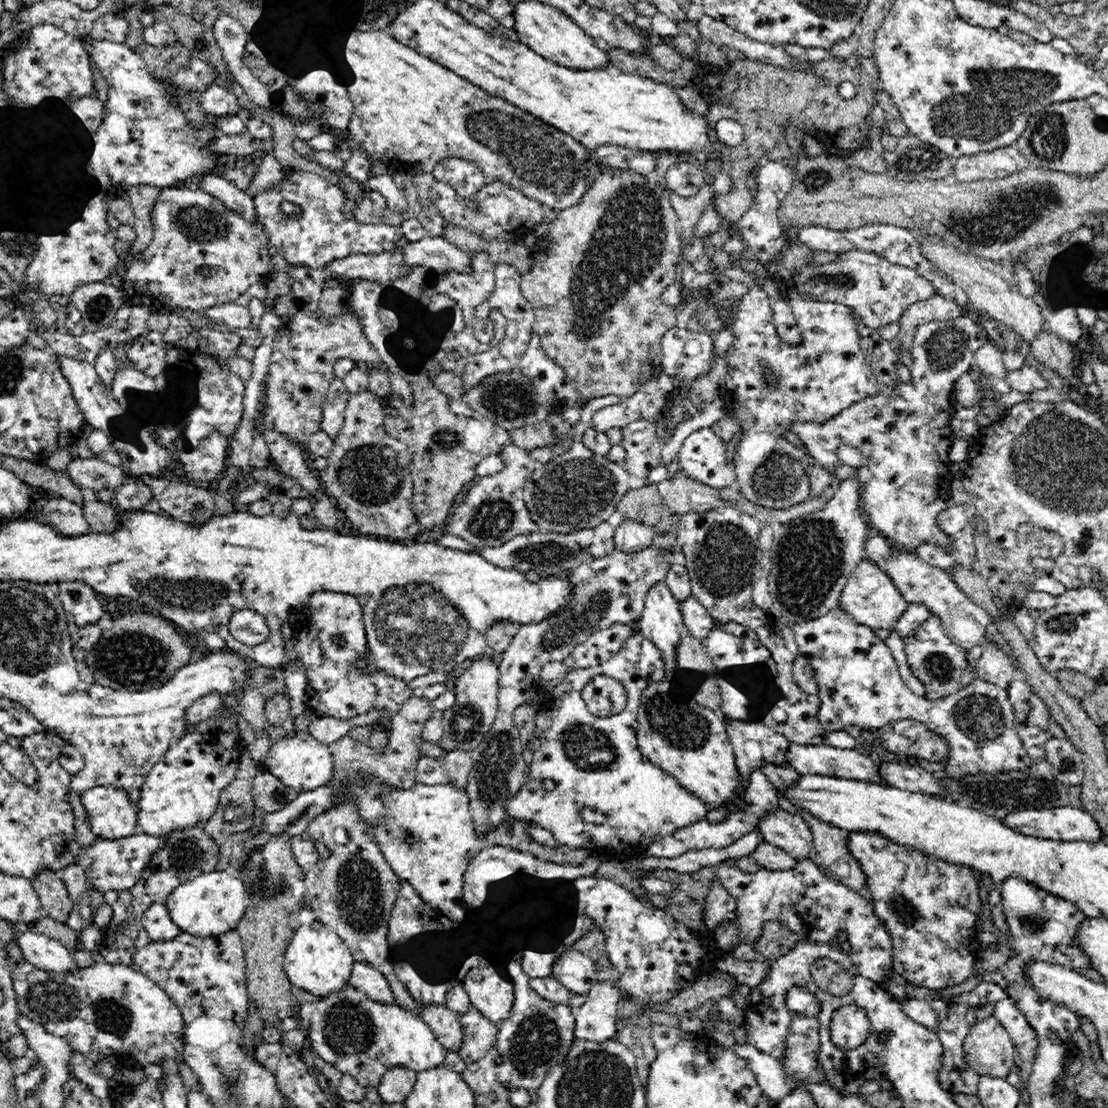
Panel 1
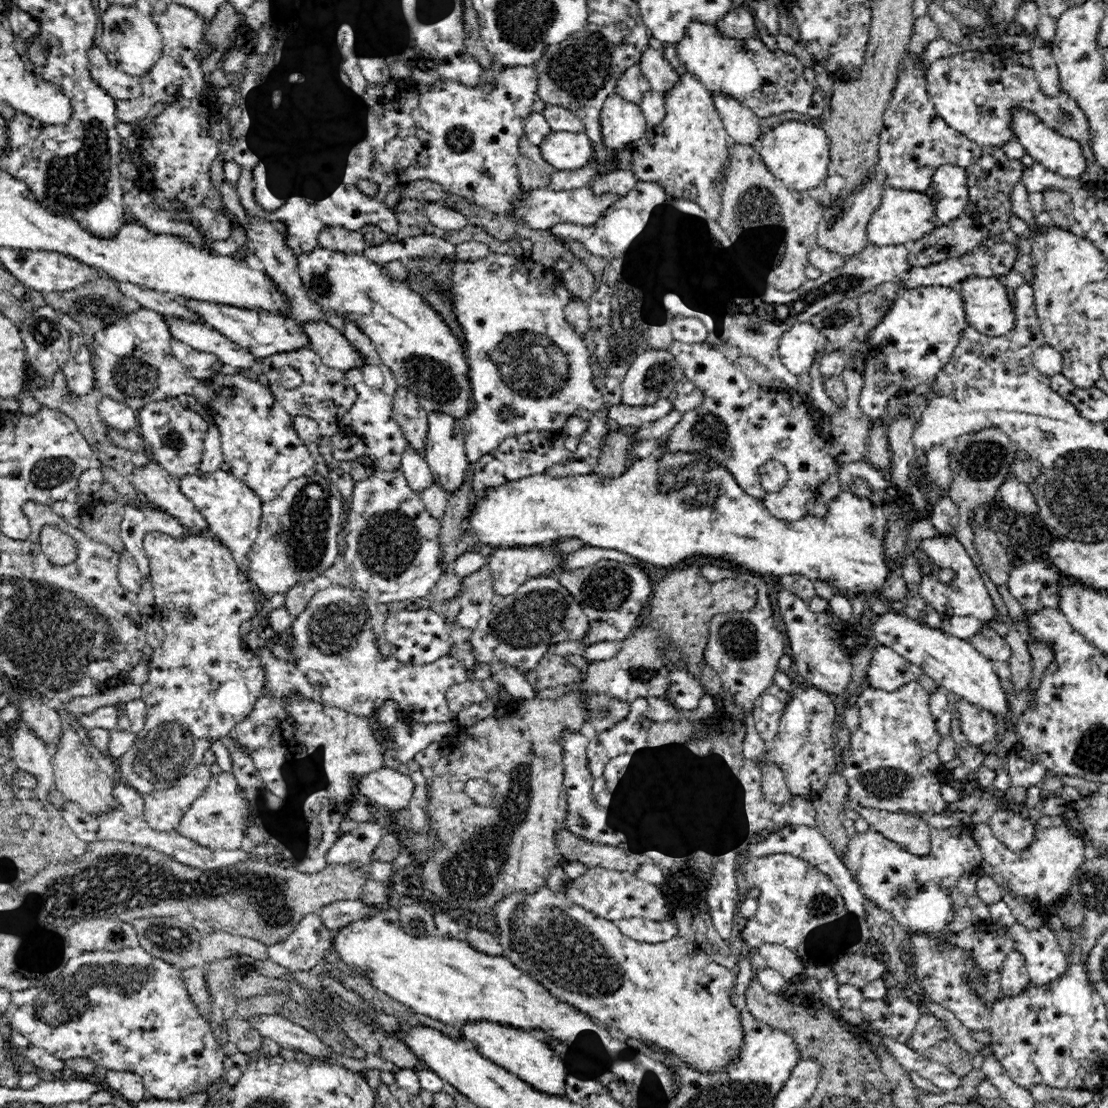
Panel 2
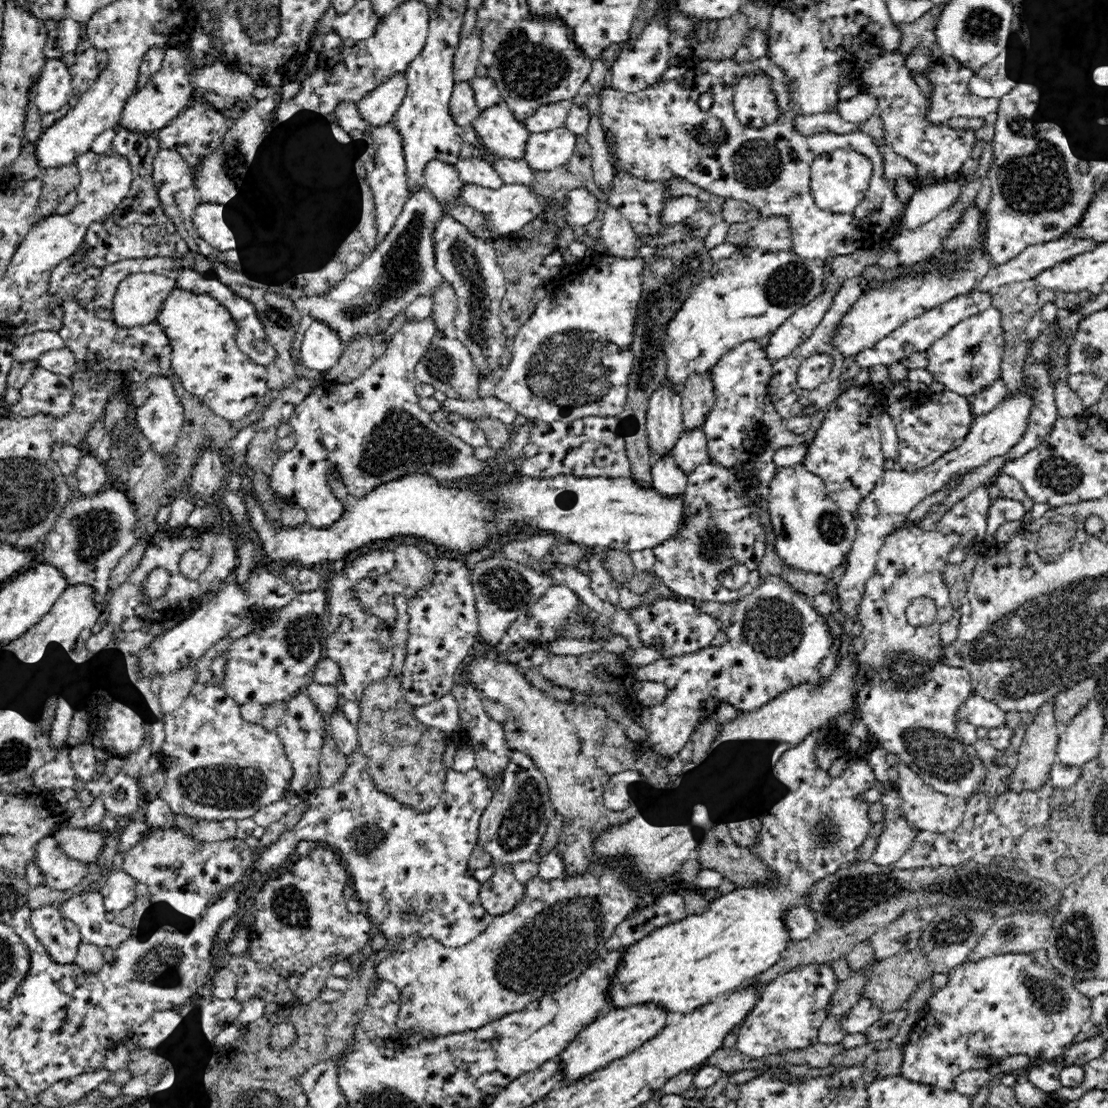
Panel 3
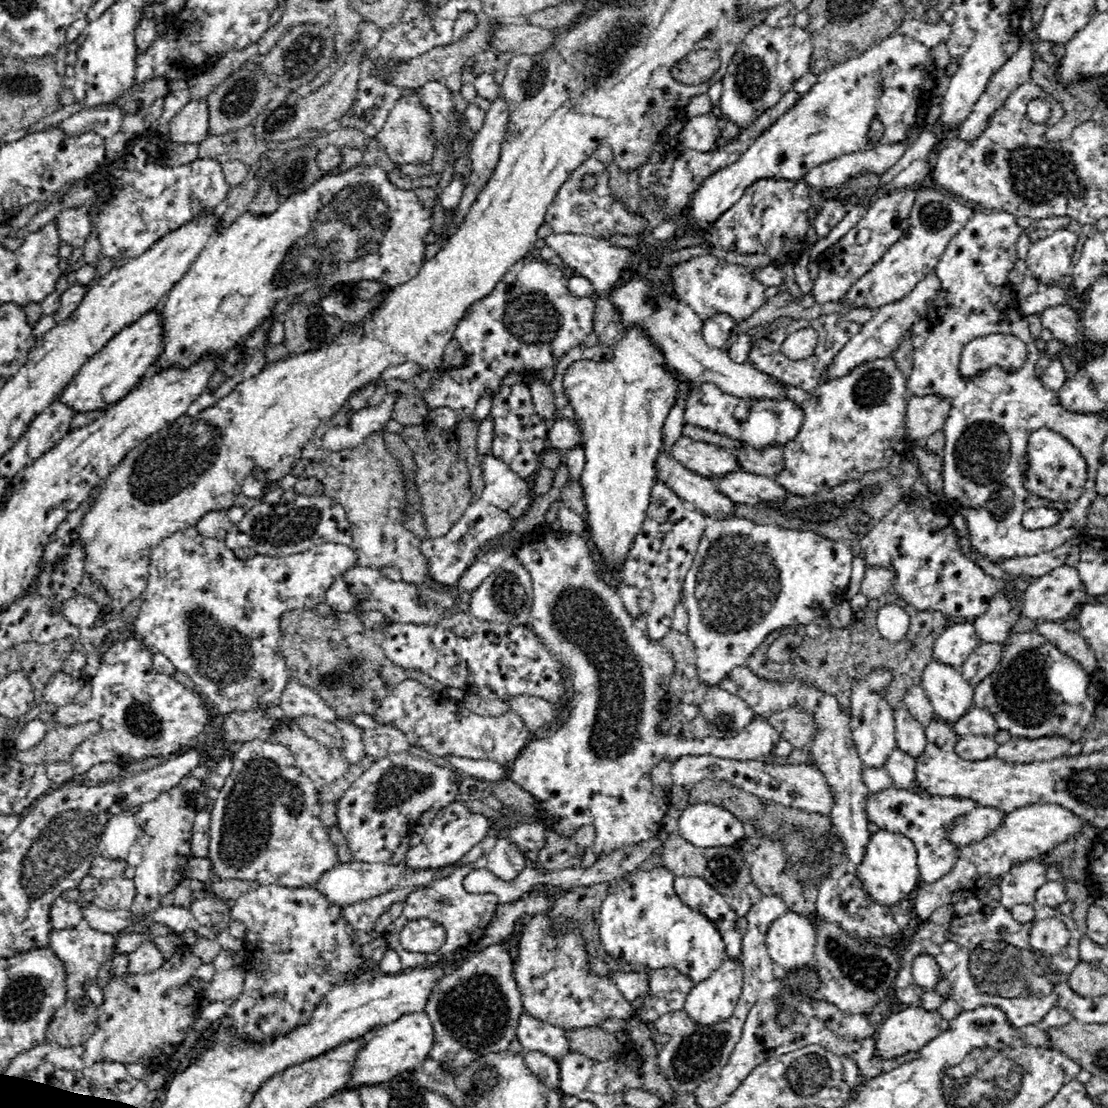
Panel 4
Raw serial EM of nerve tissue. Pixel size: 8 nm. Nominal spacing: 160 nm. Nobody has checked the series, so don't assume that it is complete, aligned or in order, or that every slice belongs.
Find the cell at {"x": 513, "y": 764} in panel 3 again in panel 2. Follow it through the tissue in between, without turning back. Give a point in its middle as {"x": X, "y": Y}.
{"x": 595, "y": 825}

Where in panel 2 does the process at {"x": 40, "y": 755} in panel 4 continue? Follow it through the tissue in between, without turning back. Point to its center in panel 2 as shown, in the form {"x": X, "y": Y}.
{"x": 855, "y": 969}

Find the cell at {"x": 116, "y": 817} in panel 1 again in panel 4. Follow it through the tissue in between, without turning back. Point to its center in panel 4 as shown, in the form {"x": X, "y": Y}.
{"x": 709, "y": 1004}

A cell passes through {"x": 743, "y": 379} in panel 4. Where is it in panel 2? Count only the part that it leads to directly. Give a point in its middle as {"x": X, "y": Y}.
{"x": 298, "y": 539}

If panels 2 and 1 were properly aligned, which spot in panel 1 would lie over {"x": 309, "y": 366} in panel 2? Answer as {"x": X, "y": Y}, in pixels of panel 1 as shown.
{"x": 804, "y": 736}

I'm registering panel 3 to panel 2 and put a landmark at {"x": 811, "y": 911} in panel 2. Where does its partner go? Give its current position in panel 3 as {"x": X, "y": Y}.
{"x": 296, "y": 911}

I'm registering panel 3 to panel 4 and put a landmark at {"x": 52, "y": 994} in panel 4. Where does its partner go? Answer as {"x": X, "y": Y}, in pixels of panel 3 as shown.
{"x": 5, "y": 935}

